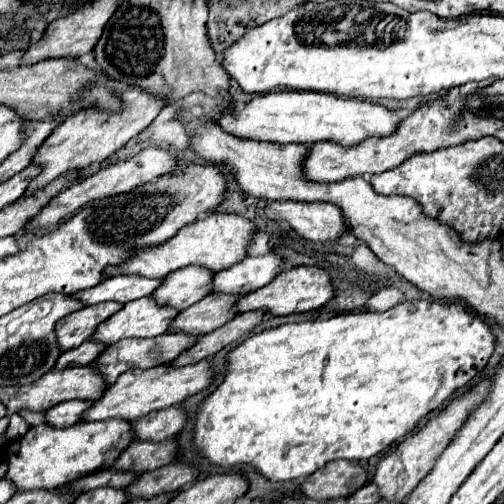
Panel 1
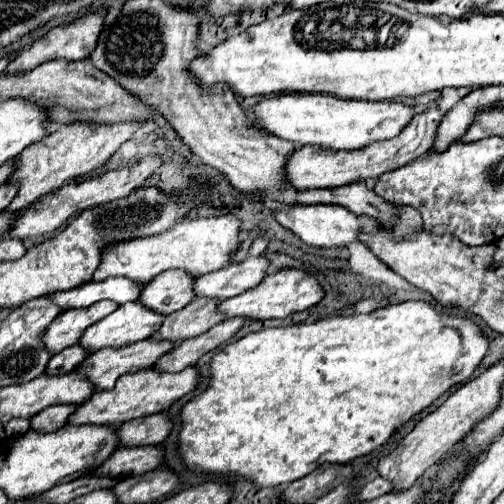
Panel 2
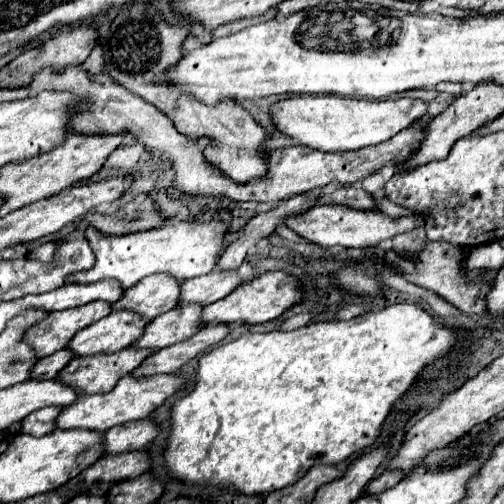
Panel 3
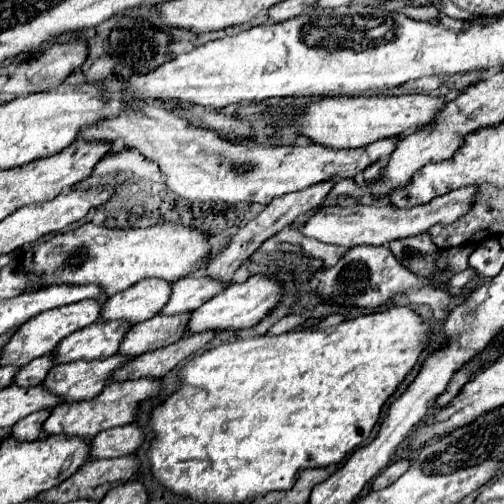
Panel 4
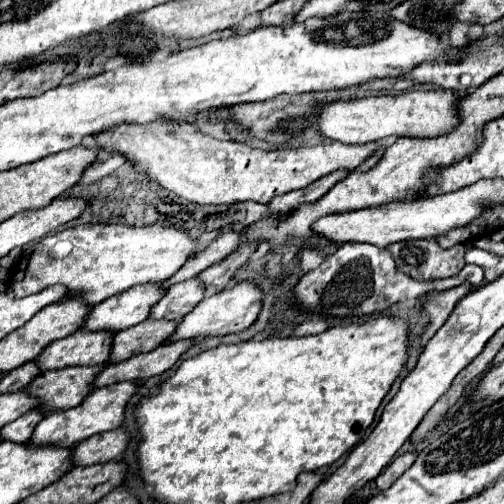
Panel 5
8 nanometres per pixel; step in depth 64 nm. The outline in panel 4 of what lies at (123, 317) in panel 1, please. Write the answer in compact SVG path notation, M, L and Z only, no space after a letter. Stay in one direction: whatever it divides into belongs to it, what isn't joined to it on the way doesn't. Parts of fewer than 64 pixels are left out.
M94 322L78 332L72 332L58 348L54 348L54 364L68 364L76 360L102 360L118 352L118 344L132 324L126 322Z

